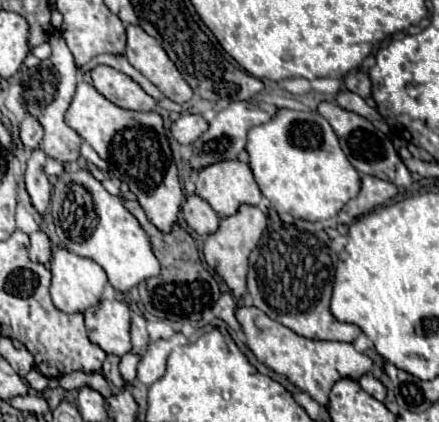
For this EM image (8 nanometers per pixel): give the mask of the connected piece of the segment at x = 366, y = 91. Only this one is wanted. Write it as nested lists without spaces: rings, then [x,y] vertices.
[[[351,70],[349,74],[343,76],[343,84],[347,90],[359,94],[361,98],[367,98],[371,94],[371,82],[369,82],[369,76],[361,70]]]

